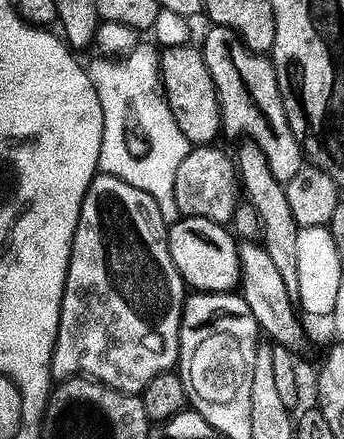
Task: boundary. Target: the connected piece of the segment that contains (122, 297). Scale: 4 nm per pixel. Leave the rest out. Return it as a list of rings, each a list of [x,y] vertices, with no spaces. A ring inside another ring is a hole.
[[[101,173],[95,175],[94,184],[88,189],[88,193],[82,202],[82,216],[74,234],[74,244],[70,254],[70,272],[66,278],[64,310],[60,313],[58,340],[54,346],[53,378],[62,381],[75,377],[89,377],[114,391],[123,391],[126,395],[141,396],[146,387],[152,385],[152,381],[156,381],[156,377],[169,375],[179,366],[182,353],[182,309],[187,298],[187,285],[180,277],[176,265],[172,265],[170,232],[165,223],[165,218],[161,215],[160,205],[148,193],[142,192],[114,176]]]

